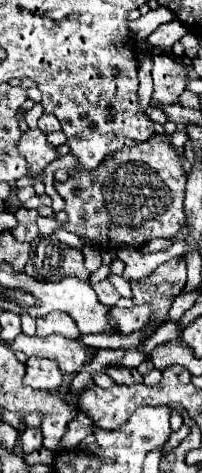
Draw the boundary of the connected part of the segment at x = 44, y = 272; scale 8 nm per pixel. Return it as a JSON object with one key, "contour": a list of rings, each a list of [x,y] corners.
{"contour":[[[39,236],[31,244],[25,272],[39,276],[41,280],[61,280],[65,276],[75,276],[87,282],[91,276],[91,272],[83,266],[81,250],[61,244],[55,236]]]}

